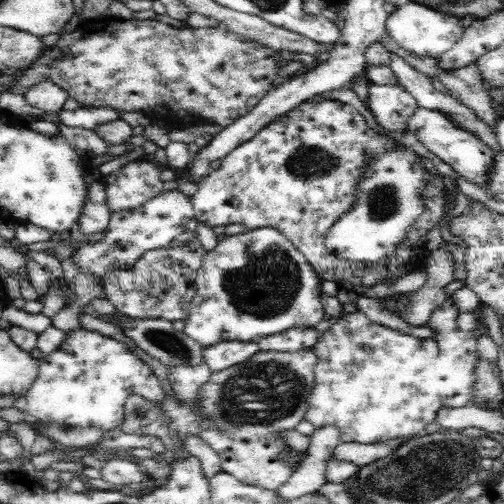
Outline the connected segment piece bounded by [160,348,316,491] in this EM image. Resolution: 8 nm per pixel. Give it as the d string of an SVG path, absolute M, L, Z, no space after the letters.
M313 348L302 352L258 352L248 363L224 370L222 373L213 373L210 381L200 392L198 412L191 412L181 402L170 403L167 399L160 402L160 409L164 417L170 421L170 437L173 431L183 438L188 432L193 432L205 438L222 458L221 468L234 478L250 486L259 486L268 490L278 490L284 486L292 472L289 466L279 460L277 456L285 451L287 444L275 436L281 430L294 429L294 426L303 419L308 408L308 397L314 385L314 364L316 364Z

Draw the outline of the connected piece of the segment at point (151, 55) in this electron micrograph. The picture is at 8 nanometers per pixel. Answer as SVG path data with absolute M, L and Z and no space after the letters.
M102 18L97 22L84 21L74 32L47 47L18 79L8 83L7 92L24 96L34 86L51 82L66 91L80 108L141 112L151 122L159 120L172 131L198 124L226 128L252 112L252 108L261 104L276 86L281 86L276 83L283 68L282 63L278 63L277 53L274 48L222 26L175 28L155 19L117 21Z

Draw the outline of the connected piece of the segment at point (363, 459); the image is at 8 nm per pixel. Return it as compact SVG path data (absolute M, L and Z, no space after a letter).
M388 440L388 442L382 442L382 444L346 442L334 450L332 457L336 457L336 459L343 458L356 469L375 460L386 458L402 441L404 440Z

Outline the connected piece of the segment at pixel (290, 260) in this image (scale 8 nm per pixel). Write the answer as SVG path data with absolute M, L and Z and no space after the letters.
M272 228L248 231L237 236L227 236L217 245L214 250L207 252L197 275L197 292L188 316L183 318L183 332L201 344L203 349L222 342L258 343L261 338L278 334L293 326L315 327L324 317L324 309L320 305L322 280L304 256L280 232Z

